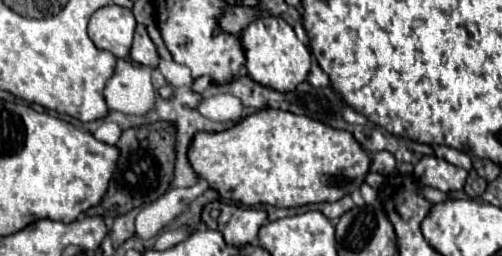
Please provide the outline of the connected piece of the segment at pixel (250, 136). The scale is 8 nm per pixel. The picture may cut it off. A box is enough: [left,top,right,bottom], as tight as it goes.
[188,110,370,208]

